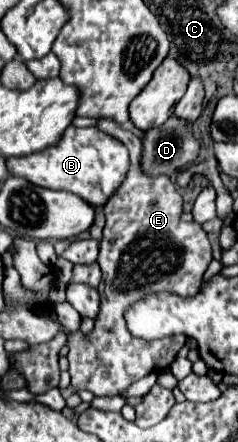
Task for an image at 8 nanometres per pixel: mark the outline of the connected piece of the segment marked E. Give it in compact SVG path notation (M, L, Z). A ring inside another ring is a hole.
M107 118L99 120L99 130L115 136L129 148L131 168L121 188L103 208L107 222L97 260L103 272L99 286L101 312L95 318L95 328L87 338L81 336L79 330L73 332L67 358L71 388L89 390L95 396L117 396L131 382L151 372L159 372L157 368L171 366L177 352L187 342L187 336L169 336L161 340L141 340L131 336L123 320L125 308L145 294L153 294L157 290L169 290L179 296L197 294L213 256L205 230L197 222L181 220L183 200L169 176L147 176L143 172L143 140Z

